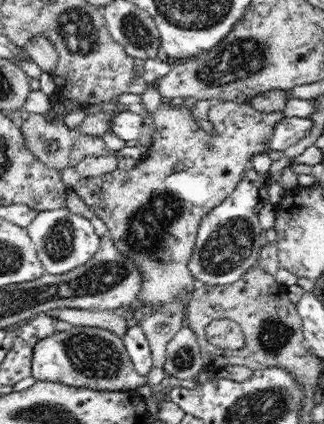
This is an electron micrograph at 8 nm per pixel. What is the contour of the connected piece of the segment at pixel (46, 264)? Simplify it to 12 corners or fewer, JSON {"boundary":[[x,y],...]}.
{"boundary":[[67,206],[39,211],[26,230],[45,273],[91,260],[100,236]]}

